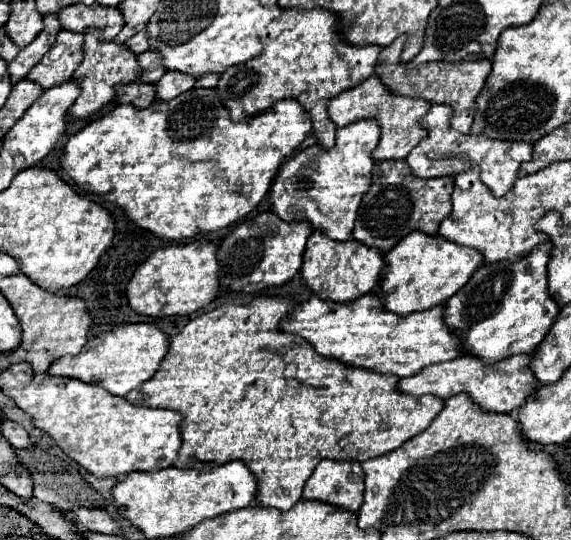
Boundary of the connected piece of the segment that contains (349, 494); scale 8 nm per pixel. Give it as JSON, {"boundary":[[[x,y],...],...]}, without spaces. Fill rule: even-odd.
{"boundary":[[[321,461],[307,479],[303,499],[323,501],[357,513],[363,503],[363,471],[359,461]]]}

